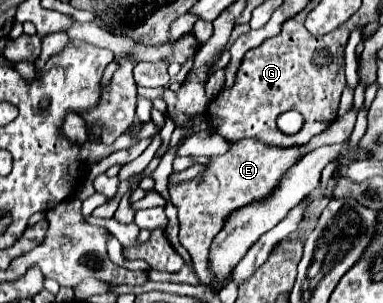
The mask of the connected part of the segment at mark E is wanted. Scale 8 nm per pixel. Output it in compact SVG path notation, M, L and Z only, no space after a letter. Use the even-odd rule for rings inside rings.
M349 110L341 120L331 124L323 134L317 134L309 140L309 144L305 144L301 148L267 146L267 144L261 144L259 140L253 140L253 138L239 140L239 142L231 144L231 150L227 154L213 156L201 178L191 180L191 182L183 182L177 186L169 186L171 202L179 214L179 226L181 226L179 242L189 252L189 256L193 260L193 268L199 268L199 272L209 276L209 282L211 282L213 276L207 272L209 246L211 246L213 236L223 228L223 218L229 212L233 212L253 200L265 198L277 186L281 174L285 174L297 162L297 156L301 152L309 152L309 150L325 144L332 145L346 141L349 134L353 132L356 119L355 110Z

